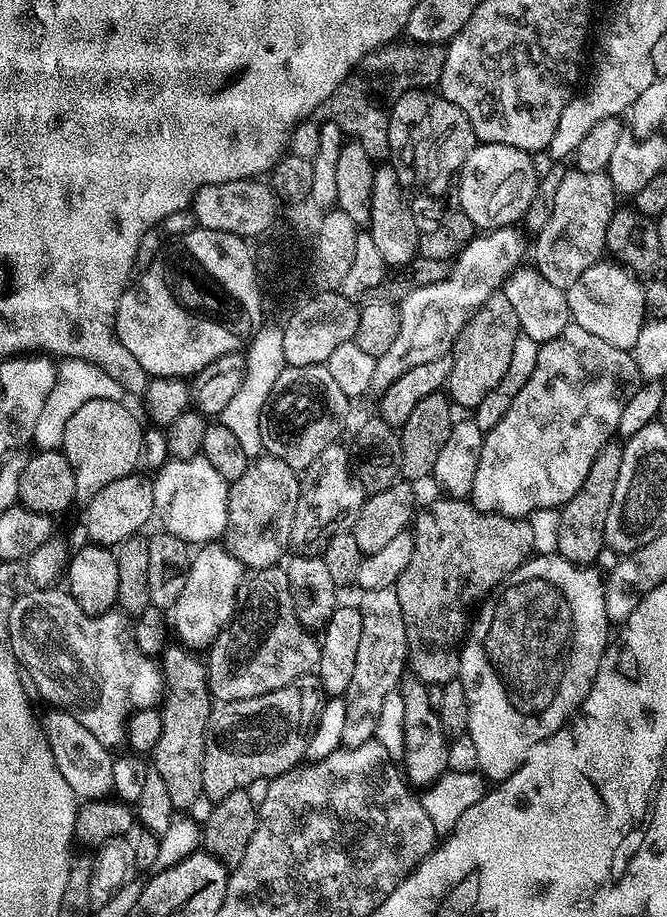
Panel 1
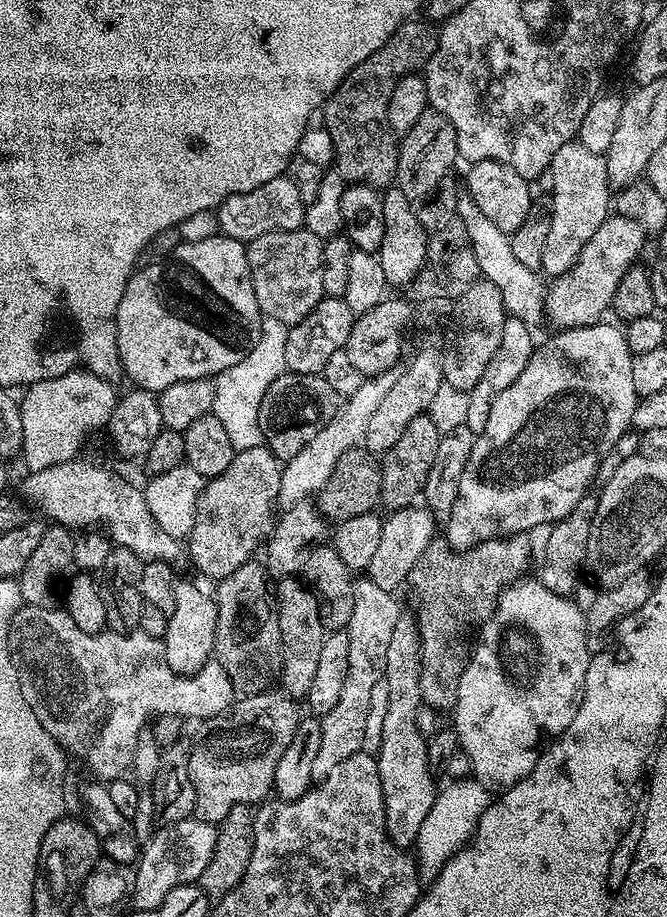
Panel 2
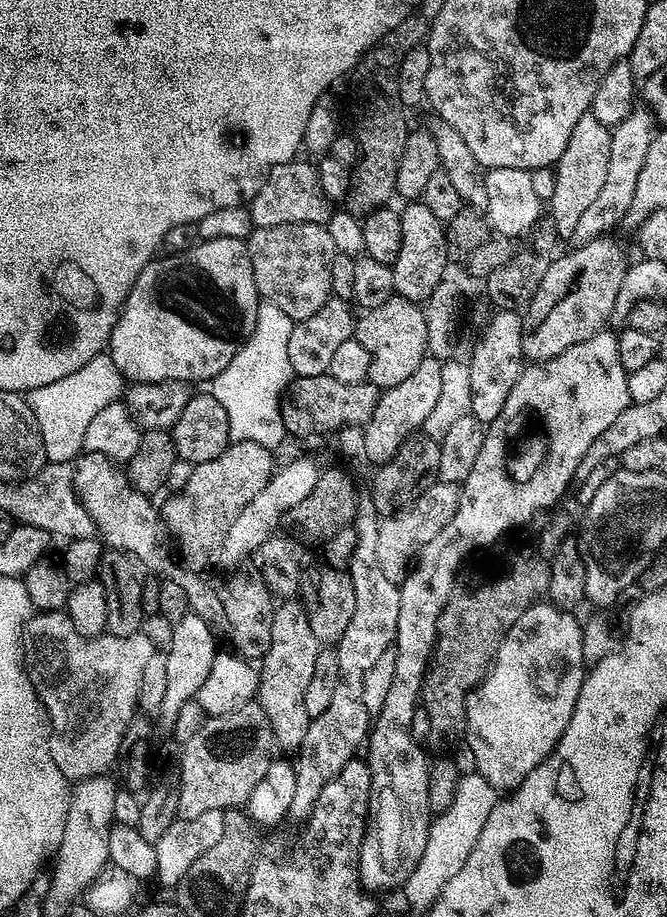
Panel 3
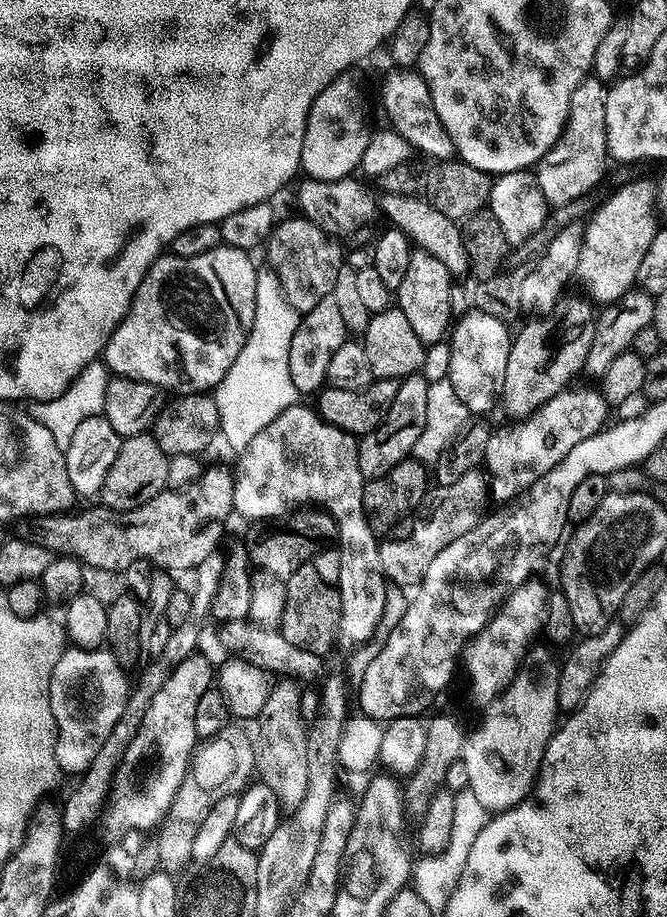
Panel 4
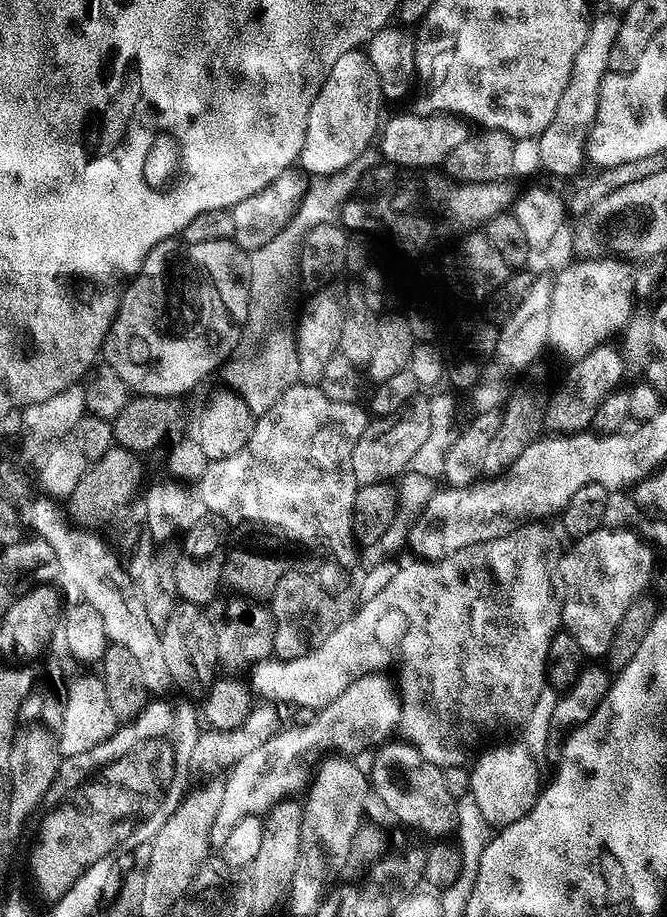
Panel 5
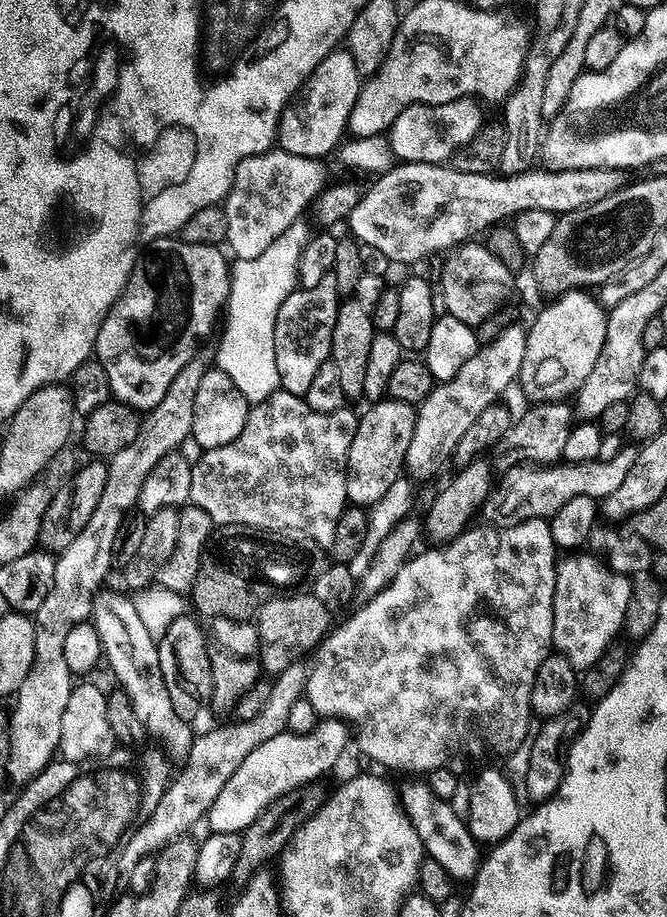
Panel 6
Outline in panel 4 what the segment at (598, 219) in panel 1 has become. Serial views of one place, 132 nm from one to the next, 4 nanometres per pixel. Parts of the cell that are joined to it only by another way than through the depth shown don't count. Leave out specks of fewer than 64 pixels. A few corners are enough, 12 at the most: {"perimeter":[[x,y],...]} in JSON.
{"perimeter":[[588,74],[535,165],[550,206],[587,196],[610,165],[605,81]]}

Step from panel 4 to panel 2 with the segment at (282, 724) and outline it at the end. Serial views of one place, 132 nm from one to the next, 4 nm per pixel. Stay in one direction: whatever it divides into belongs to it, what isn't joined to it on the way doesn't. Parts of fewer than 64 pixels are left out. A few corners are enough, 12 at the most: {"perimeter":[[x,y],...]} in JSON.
{"perimeter":[[303,579],[274,588],[282,691],[307,697],[326,629]]}

